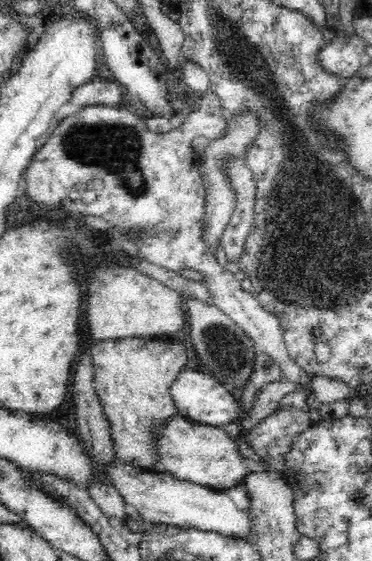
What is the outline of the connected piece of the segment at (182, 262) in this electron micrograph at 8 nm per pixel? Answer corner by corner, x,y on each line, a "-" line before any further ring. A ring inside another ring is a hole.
208,88
200,99
197,107
188,114
187,118
183,121
179,127
168,131
167,133
156,133
150,131
145,122
146,118
141,117
139,113
131,113
126,110
123,106
112,107
105,105
89,105
86,107
80,107
78,111
74,112
62,118
57,124
52,128
52,130
43,139
41,149
35,154
34,161
30,163
28,171
26,171
26,195
30,197
30,201
36,201
40,205
44,205
46,209
62,209
67,215
70,213
82,213
82,215
94,215
96,217
102,217
102,219
108,221
111,226
116,226
120,233
127,235
129,239
132,240
134,245
138,248
139,256
138,259
146,259
164,269
168,269
172,272
180,272
182,269
196,269
204,274
204,278
201,281
201,285
204,285
205,289
209,291
209,297
212,297
212,308
220,311
225,317
232,319
233,323
238,324
238,327
242,331
246,332
246,335
254,342
254,349
256,353
266,353
281,367
283,379
288,380
296,384
296,388
302,386
307,393
311,392
312,387
310,386
311,375
306,373
301,366
299,366
290,357
287,345
283,340
283,327
280,323
280,318
274,312
270,312
265,308
260,307
258,300
249,291
242,290
240,286
241,281
235,279
234,275
230,274
225,268
223,269
216,260
214,252
211,251
210,244
204,240
204,219
206,219
207,213
207,191
205,190
203,179
200,176
199,169
194,165
196,161
195,156
196,151
192,148
192,140
196,137
204,136
208,140
222,139
227,132
227,118
222,114
222,106
220,98
215,94
210,88

